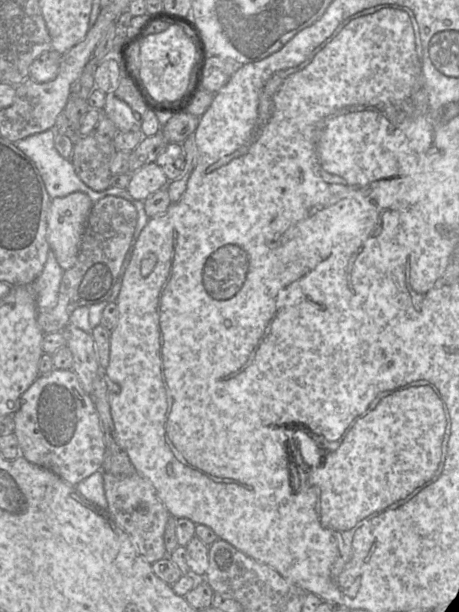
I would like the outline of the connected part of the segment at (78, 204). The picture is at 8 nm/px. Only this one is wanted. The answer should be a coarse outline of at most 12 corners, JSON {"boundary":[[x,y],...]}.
{"boundary":[[78,191],[50,202],[47,241],[63,270],[77,261],[93,204]]}

